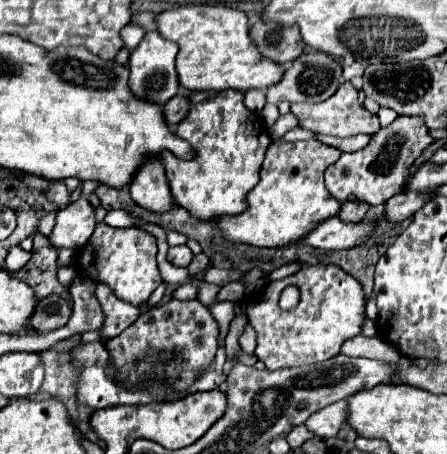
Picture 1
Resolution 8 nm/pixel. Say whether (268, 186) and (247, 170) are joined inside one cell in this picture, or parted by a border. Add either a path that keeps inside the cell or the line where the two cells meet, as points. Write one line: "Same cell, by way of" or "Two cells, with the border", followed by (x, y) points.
Two cells, with the border (213, 221), (215, 217), (221, 215), (238, 215), (247, 208), (246, 196), (260, 181), (259, 173), (265, 153), (274, 140)

